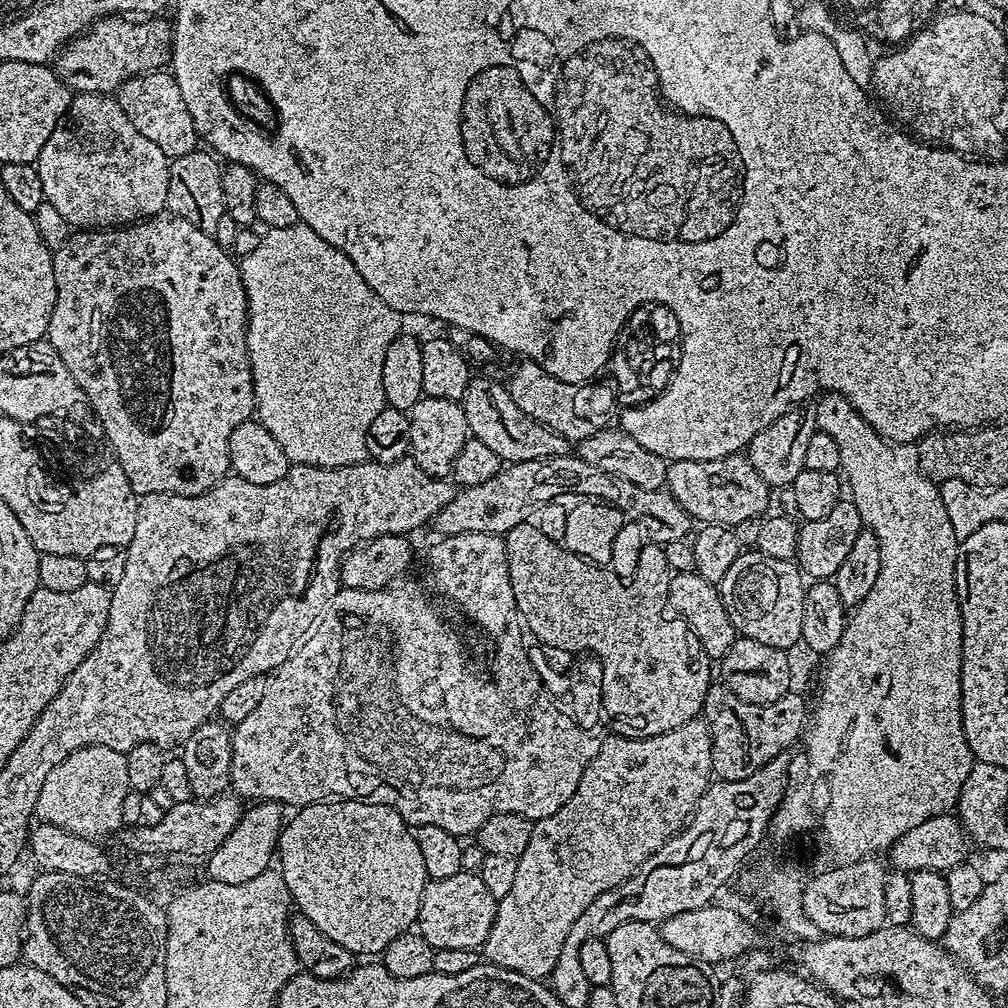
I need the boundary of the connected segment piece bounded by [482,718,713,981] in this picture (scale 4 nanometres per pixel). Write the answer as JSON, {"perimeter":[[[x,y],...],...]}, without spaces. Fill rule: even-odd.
{"perimeter":[[[697,718],[686,722],[662,736],[653,737],[651,740],[608,739],[612,740],[606,741],[600,749],[597,747],[593,751],[592,761],[588,763],[586,770],[582,774],[582,782],[578,782],[578,790],[574,790],[574,794],[570,794],[570,802],[566,802],[566,806],[562,806],[562,810],[558,810],[558,814],[554,814],[545,820],[535,821],[532,824],[530,842],[526,842],[526,850],[522,850],[520,859],[516,861],[514,886],[510,889],[510,894],[506,894],[506,898],[499,900],[496,905],[494,926],[486,938],[482,956],[484,955],[483,959],[487,963],[495,964],[496,967],[504,969],[505,972],[517,972],[522,976],[529,976],[532,980],[539,981],[551,977],[558,954],[566,942],[566,934],[570,934],[570,926],[574,926],[574,922],[578,922],[578,918],[582,915],[582,910],[586,910],[586,906],[590,906],[590,902],[594,902],[596,896],[605,895],[619,888],[627,880],[631,880],[633,874],[671,836],[675,836],[687,824],[688,819],[692,817],[694,806],[698,806],[698,798],[702,798],[702,794],[707,790],[710,781],[713,779],[712,771],[710,770],[710,746],[712,745],[712,739],[709,737],[708,727],[703,719]]]}

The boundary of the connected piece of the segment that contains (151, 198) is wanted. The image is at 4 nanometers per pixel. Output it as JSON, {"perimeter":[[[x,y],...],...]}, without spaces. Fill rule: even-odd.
{"perimeter":[[[80,94],[71,101],[70,115],[61,123],[59,128],[54,130],[54,134],[50,134],[50,142],[46,142],[46,146],[42,146],[42,154],[36,159],[34,165],[36,177],[40,179],[40,189],[44,195],[44,200],[54,206],[54,210],[58,210],[58,214],[62,216],[66,223],[76,230],[116,230],[121,226],[131,226],[141,219],[140,212],[148,212],[144,214],[160,214],[165,211],[168,199],[166,198],[166,190],[168,189],[168,174],[163,167],[159,168],[146,153],[145,149],[139,143],[131,144],[124,137],[125,129],[119,128],[116,123],[121,123],[122,117],[115,107],[112,108],[108,104],[104,104],[105,97],[100,94]]]}

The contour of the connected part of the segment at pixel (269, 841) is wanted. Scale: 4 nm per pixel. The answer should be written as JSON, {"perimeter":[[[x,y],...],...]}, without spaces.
{"perimeter":[[[265,801],[253,805],[250,810],[245,809],[241,813],[238,826],[231,831],[231,834],[222,842],[218,850],[209,853],[207,876],[211,881],[224,882],[227,885],[237,885],[243,882],[250,882],[258,874],[269,869],[270,858],[275,855],[280,831],[284,825],[282,818],[283,809],[272,801]]]}

